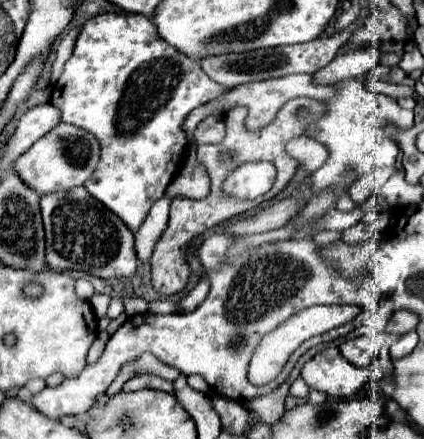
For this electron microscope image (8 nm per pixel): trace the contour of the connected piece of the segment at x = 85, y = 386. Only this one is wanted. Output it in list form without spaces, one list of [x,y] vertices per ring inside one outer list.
[[[215,232],[209,238],[203,240],[203,244],[199,246],[197,254],[199,260],[205,268],[205,276],[211,284],[209,296],[205,298],[205,302],[189,312],[189,314],[153,314],[153,312],[145,312],[129,316],[125,320],[123,326],[117,328],[117,332],[109,338],[101,358],[95,364],[87,364],[83,368],[83,372],[75,378],[65,378],[59,386],[51,388],[43,388],[39,394],[31,396],[29,402],[43,412],[49,418],[61,418],[61,416],[73,416],[73,414],[83,414],[89,410],[89,406],[95,402],[95,396],[105,392],[109,388],[109,384],[113,382],[113,378],[117,376],[121,364],[137,358],[143,352],[151,352],[155,354],[161,362],[165,362],[167,366],[173,366],[177,370],[181,370],[183,374],[199,374],[205,378],[205,382],[219,394],[231,400],[253,400],[257,396],[265,396],[271,394],[275,388],[279,388],[287,376],[279,376],[273,380],[273,384],[265,384],[265,386],[253,386],[247,380],[247,366],[251,360],[253,350],[257,348],[257,344],[261,342],[261,338],[265,334],[269,334],[271,330],[275,330],[279,324],[283,324],[285,320],[289,320],[293,314],[305,310],[307,306],[315,306],[315,304],[357,304],[363,306],[363,310],[369,314],[373,306],[373,312],[379,308],[379,288],[375,286],[375,278],[369,274],[363,274],[361,278],[345,278],[341,276],[341,272],[337,272],[337,268],[333,268],[333,264],[321,256],[321,248],[311,240],[311,238],[303,238],[303,240],[277,240],[271,244],[263,244],[259,248],[249,248],[245,252],[241,252],[237,258],[233,258],[231,262],[225,262],[227,252],[231,250],[231,246],[237,242],[239,236],[233,234],[225,234],[225,232]]]

